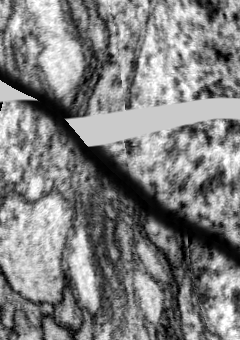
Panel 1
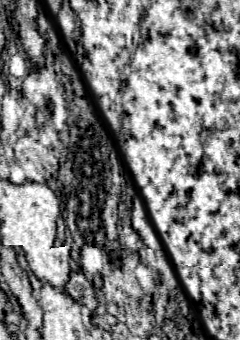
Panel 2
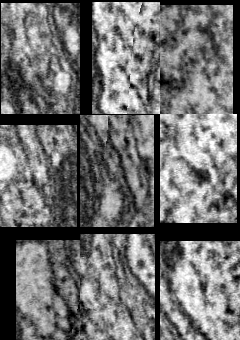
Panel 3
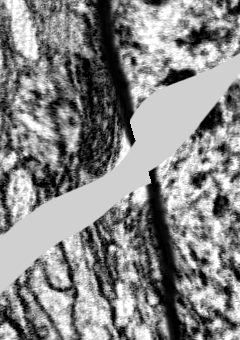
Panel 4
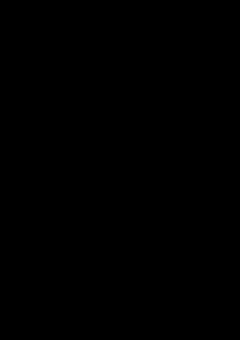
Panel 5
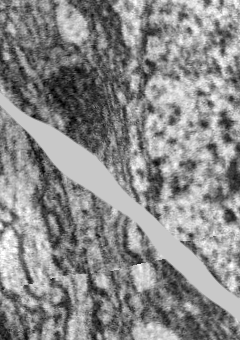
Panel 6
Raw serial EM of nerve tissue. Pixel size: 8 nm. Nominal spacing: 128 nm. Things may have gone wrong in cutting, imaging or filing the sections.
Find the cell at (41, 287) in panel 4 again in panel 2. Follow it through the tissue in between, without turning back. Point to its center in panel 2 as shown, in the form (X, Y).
(65, 334)

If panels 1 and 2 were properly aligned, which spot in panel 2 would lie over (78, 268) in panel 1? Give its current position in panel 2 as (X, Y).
(84, 254)

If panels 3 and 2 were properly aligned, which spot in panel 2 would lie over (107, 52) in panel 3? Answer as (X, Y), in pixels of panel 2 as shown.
(89, 28)

